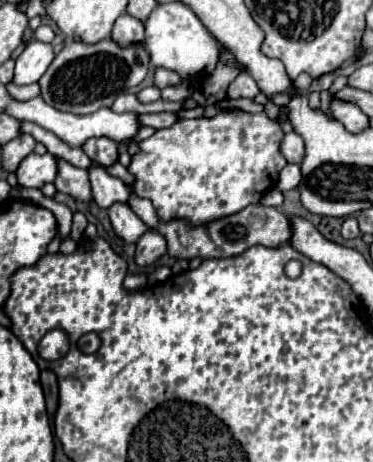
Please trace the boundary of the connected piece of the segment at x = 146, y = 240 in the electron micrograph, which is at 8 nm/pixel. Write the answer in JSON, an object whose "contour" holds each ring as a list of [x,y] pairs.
{"contour":[[[147,231],[137,241],[135,261],[137,261],[137,265],[145,267],[145,265],[155,263],[163,253],[167,253],[167,241],[165,241],[165,237],[159,235],[157,231]]]}

